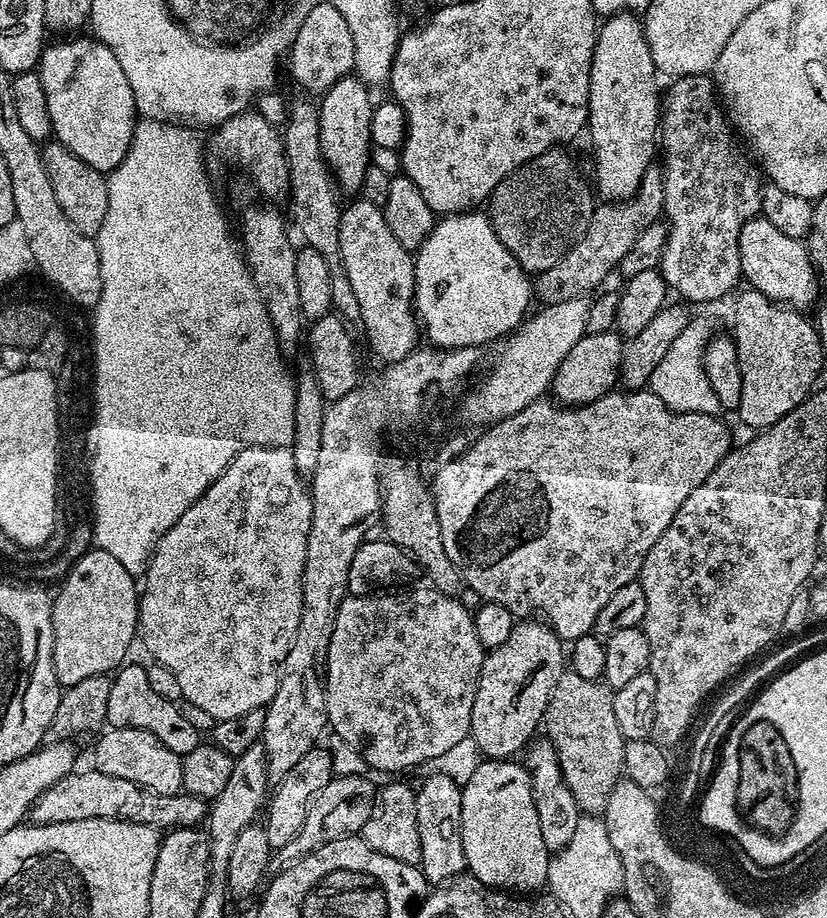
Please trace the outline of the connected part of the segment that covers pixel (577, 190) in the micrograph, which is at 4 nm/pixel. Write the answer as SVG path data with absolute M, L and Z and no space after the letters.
M557 146L538 154L514 170L492 192L486 215L494 234L514 254L525 272L539 274L550 270L576 244L592 217L593 189L580 177L563 147Z

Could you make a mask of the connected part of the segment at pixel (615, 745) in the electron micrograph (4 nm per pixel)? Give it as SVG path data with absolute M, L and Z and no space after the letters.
M565 670L558 682L554 682L550 702L544 711L543 731L548 731L545 733L558 754L562 778L584 814L603 813L624 771L625 738L614 718L612 693L613 689L600 680L578 678L578 674Z

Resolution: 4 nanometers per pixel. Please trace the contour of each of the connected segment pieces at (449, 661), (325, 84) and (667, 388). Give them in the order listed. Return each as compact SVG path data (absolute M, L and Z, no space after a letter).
M431 586L414 588L396 594L382 592L380 596L351 596L344 598L339 606L338 617L335 619L334 633L331 634L330 646L327 648L324 677L328 725L331 731L348 746L356 750L372 768L380 772L400 772L420 764L436 761L442 754L446 754L455 743L466 740L471 735L474 694L477 692L477 682L484 664L486 650L478 640L474 630L473 613L458 602L457 597L448 596Z
M331 2L311 5L302 26L298 26L298 34L286 52L286 64L292 80L300 88L308 92L323 94L327 88L334 86L338 78L349 75L354 69L354 37L350 34L350 26L338 10L334 10Z
M695 320L685 324L662 362L658 362L650 381L650 390L658 394L666 407L675 412L701 412L715 416L721 411L721 407L718 398L714 398L714 390L710 390L704 369L704 353L710 343L710 335L708 336L707 326L702 321Z

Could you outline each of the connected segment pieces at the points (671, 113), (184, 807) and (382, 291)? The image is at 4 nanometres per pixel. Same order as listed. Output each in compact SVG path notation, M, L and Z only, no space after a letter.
M711 75L677 76L669 84L672 85L668 93L665 91L662 96L658 129L662 160L664 156L662 216L666 221L664 249L658 271L669 289L681 296L677 296L681 301L693 300L696 304L708 304L711 300L722 299L736 283L741 283L738 234L742 234L742 226L746 226L746 222L753 220L760 211L762 176L757 165L744 157L745 149L736 145L737 137L726 119Z
M73 770L66 778L62 778L54 786L50 786L33 802L30 813L31 823L57 824L58 822L82 822L86 818L102 818L103 820L128 820L132 824L150 826L157 830L195 828L205 823L206 804L205 801L199 800L197 796L154 794L150 790L139 788L137 784L129 782L127 778L114 778L110 774L102 774L95 770L80 771Z
M356 198L353 204L344 204L340 214L340 244L341 244L341 260L345 266L346 276L350 280L351 289L358 302L358 310L360 311L359 323L364 324L364 332L368 335L368 344L381 356L381 361L391 362L401 360L407 356L413 355L416 348L416 332L418 336L418 317L414 311L414 301L416 299L416 266L414 256L409 249L402 246L402 242L398 242L398 238L394 238L394 234L390 234L390 226L386 226L386 218L384 217L383 207L379 204L371 204L369 200Z

